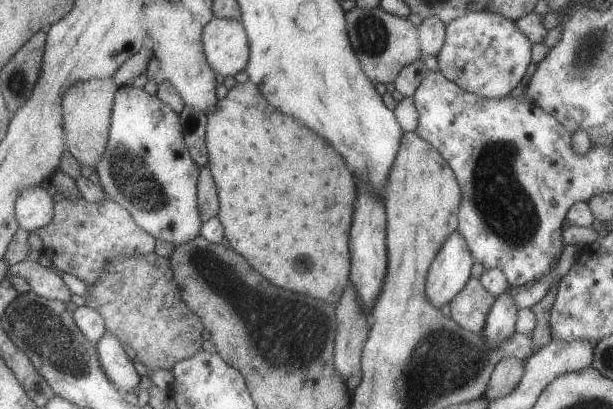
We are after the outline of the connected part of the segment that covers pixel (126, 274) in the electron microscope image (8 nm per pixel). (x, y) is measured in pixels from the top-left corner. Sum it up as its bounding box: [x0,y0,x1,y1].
[83,252,203,370]

